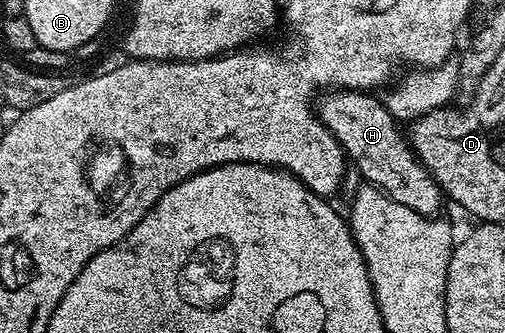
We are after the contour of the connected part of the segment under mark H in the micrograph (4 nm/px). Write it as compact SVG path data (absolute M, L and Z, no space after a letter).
M336 88L327 90L314 101L319 120L337 138L353 168L364 176L372 188L380 188L393 202L417 210L417 214L432 218L440 215L439 207L445 204L439 183L416 158L400 121L389 112L386 103L367 90Z

